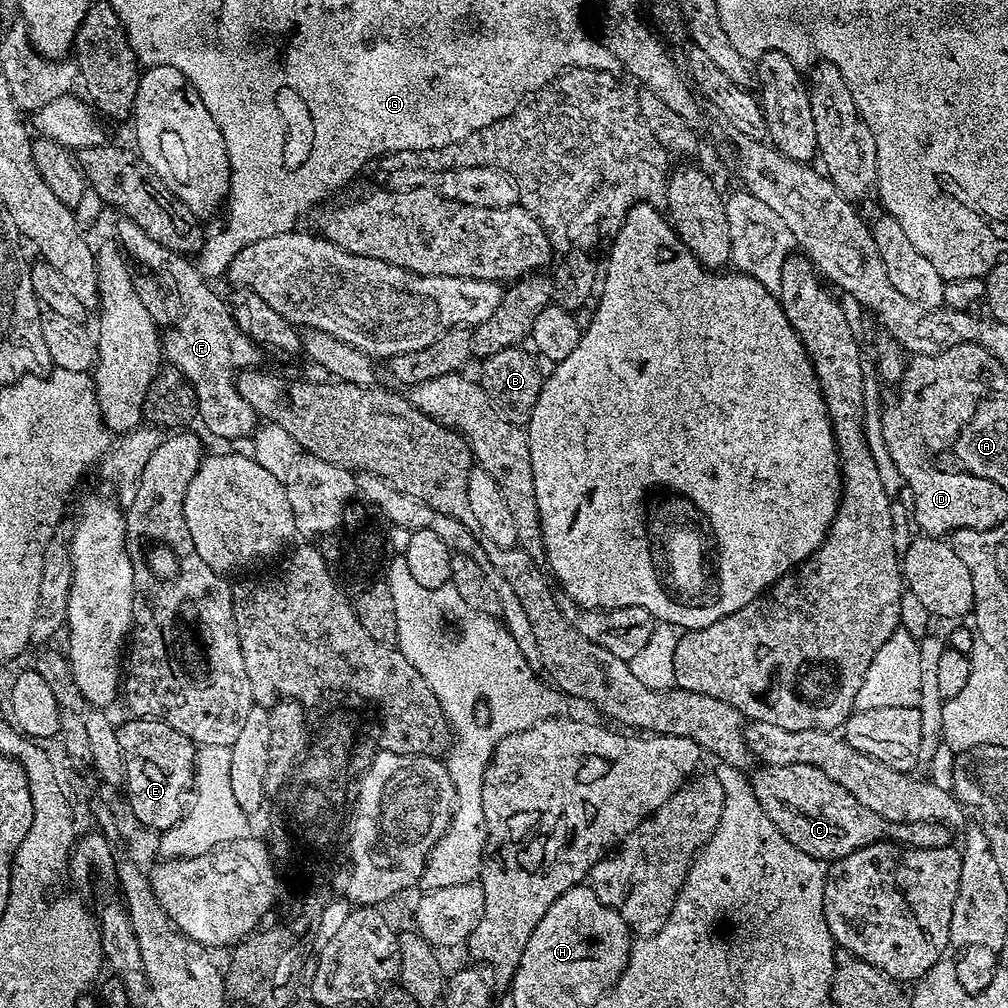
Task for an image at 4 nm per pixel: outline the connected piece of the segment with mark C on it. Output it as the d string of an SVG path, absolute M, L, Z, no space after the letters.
M760 766L757 769L752 778L750 777L750 785L754 798L758 800L758 806L762 806L766 818L770 818L770 822L774 822L774 826L778 826L780 833L791 844L798 846L798 850L802 850L802 854L810 854L810 858L815 860L821 862L840 860L846 854L854 854L854 850L858 850L862 846L876 844L883 839L897 844L906 844L909 848L947 848L953 843L953 829L946 824L938 822L888 823L878 814L874 814L874 810L862 806L862 802L858 802L858 798L854 798L854 794L842 790L842 786L838 786L838 782L830 782L830 778L826 778L826 774L822 774L820 770L814 770L812 766L778 766L777 768Z

